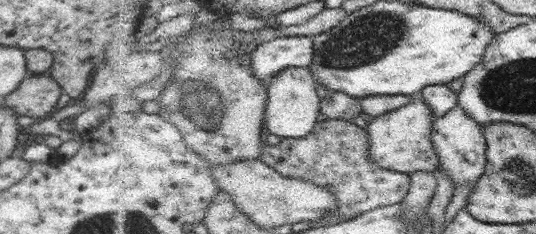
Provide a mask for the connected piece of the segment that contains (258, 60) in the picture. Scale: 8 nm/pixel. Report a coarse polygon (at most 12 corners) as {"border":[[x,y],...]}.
{"border":[[281,36],[253,51],[257,77],[311,66],[314,36]]}

